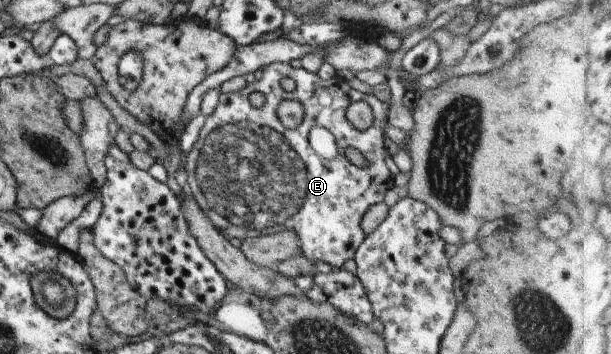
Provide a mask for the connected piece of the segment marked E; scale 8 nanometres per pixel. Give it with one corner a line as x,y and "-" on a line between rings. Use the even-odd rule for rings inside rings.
271,63
263,67
263,75
260,80
256,80
253,84
246,84
242,90
238,92
227,92
226,94
221,94
219,96
218,106
214,108
214,112
210,116
205,118
205,124
200,130
199,140
196,140
196,145
184,156
183,165
184,170
186,170
187,185
186,189
192,194
192,198
196,200
196,204
200,206
200,210
204,212
204,216
214,224
216,230
220,230
220,234
226,237
227,240
248,240
249,237
256,237
258,234
273,232
274,230
279,230
284,232
292,231
296,234
296,240
300,240
300,252
302,252
304,257
309,260
322,261
330,264
332,268
336,271
343,269
344,263
349,258
354,258
358,248
362,245
362,242
366,239
366,234
364,234
360,222
362,222
362,216
366,214
370,206
384,202
386,192
392,187
393,175
390,170
386,167
386,156
388,155
388,150
385,148
383,130
388,123
388,104
386,102
381,102
373,96
371,93
362,93
356,91
345,81
341,76
334,75
328,80
322,80
318,74
313,74
312,72
307,72
304,68
293,68
290,64
286,63
-
284,78
292,78
296,83
296,88
292,92
286,92
281,86
280,81
-
252,92
262,92
264,94
264,104
260,108
254,108
250,104
248,97
-
282,100
294,100
300,102
304,106
304,120
297,129
286,129
282,126
282,122
278,119
276,114
276,108
-
358,101
366,102
373,112
373,124
364,132
356,130
350,122
346,119
346,110
348,107
-
320,126
325,127
332,136
334,136
337,145
337,154
335,158
327,160
319,156
310,146
308,141
309,132
312,128
-
348,148
354,148
358,150
366,160
366,166
356,166
351,163
348,158
346,158
345,152

